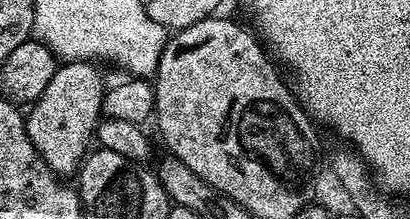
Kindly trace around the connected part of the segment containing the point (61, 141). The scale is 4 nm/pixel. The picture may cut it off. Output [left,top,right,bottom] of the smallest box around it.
[25,62,104,174]

